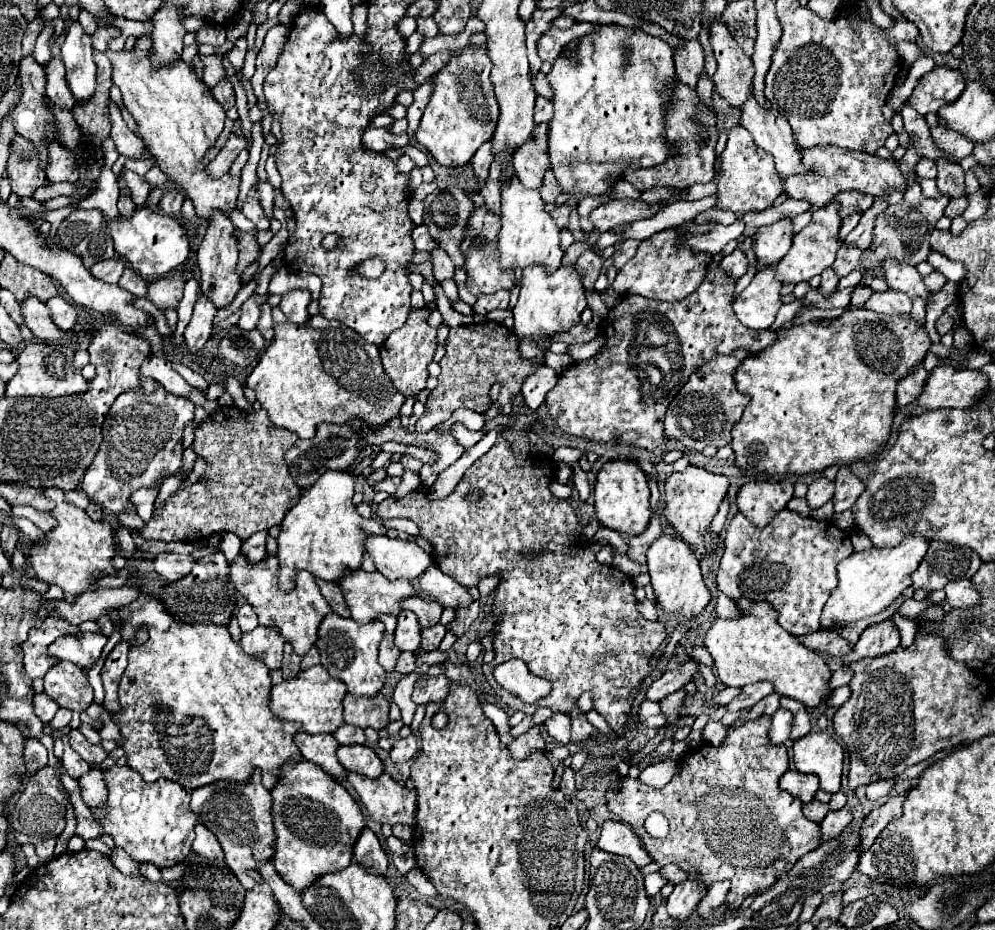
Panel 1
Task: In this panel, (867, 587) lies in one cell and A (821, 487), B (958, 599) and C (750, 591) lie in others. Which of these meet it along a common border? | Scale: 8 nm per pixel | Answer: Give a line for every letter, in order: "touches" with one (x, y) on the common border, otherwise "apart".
A: apart
B: apart
C: touches (832, 589)

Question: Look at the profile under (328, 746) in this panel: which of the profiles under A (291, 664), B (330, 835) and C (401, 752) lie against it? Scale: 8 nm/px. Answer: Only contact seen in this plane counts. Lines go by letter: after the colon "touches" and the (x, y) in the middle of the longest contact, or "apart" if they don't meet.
A: apart
B: touches (321, 768)
C: apart

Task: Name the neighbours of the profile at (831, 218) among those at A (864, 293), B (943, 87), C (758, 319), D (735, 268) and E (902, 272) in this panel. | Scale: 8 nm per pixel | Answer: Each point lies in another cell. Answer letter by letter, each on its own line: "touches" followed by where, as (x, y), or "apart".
A: apart
B: apart
C: touches (776, 277)
D: apart
E: apart

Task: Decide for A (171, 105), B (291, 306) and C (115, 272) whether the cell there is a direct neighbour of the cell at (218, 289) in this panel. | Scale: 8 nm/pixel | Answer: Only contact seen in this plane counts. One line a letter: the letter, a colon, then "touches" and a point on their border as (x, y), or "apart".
A: touches (217, 212)
B: apart
C: apart

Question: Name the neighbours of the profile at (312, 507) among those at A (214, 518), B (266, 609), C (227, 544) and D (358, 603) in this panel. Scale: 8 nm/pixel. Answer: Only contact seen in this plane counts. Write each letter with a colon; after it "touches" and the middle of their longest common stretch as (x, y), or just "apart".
A: touches (284, 517)
B: touches (294, 578)
C: apart
D: touches (347, 573)

